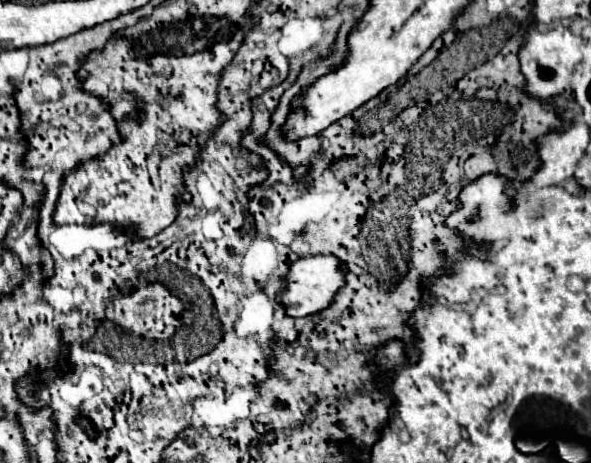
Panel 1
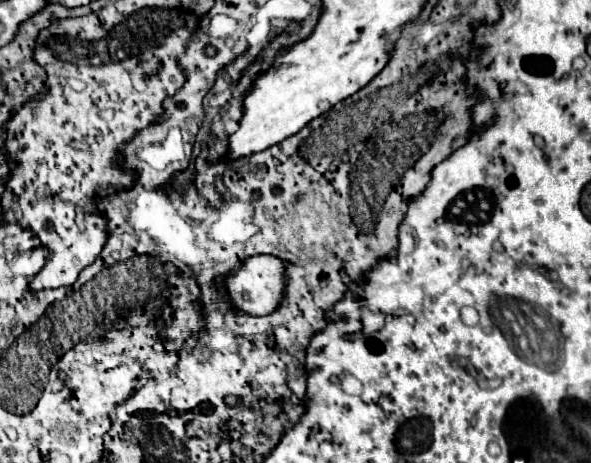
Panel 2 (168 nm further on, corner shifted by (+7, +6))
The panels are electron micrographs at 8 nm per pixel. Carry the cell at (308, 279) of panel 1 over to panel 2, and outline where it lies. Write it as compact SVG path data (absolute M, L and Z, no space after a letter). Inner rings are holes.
M255 256L255 258L249 258L247 262L243 262L239 272L227 280L227 290L231 292L237 308L251 316L267 316L267 314L275 312L285 298L287 266L289 264L277 256Z

